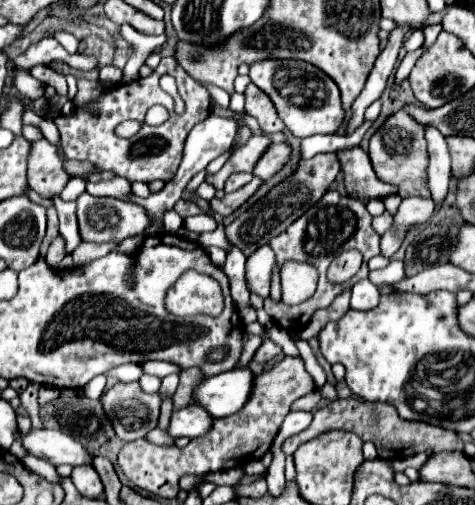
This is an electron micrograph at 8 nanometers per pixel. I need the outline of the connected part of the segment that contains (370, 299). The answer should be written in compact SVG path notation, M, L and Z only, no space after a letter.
M360 280L352 288L350 308L352 310L370 310L370 308L374 308L378 304L378 300L380 300L378 288L370 280Z

